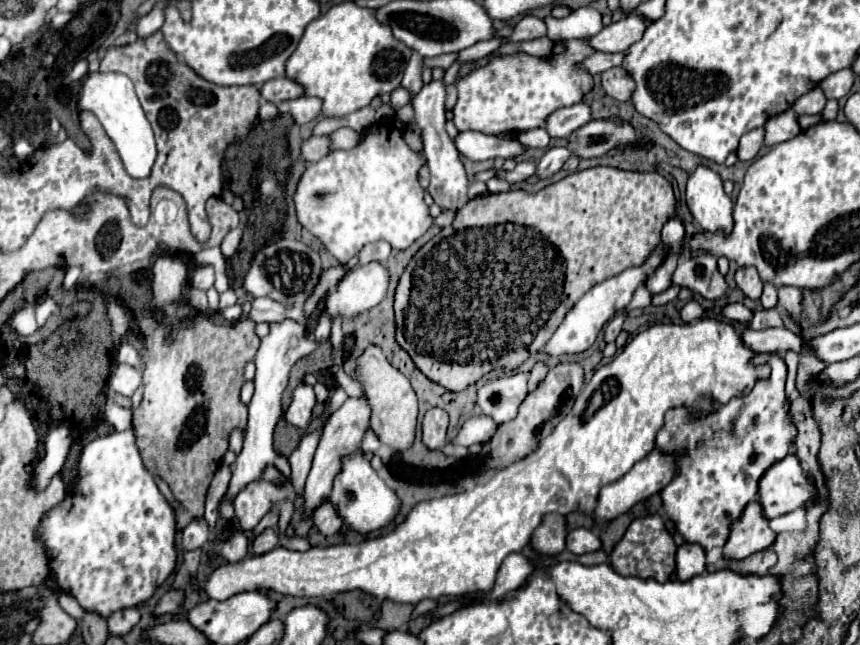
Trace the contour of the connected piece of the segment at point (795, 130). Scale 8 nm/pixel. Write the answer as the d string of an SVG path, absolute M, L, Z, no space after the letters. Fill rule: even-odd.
M786 109L784 113L776 115L776 117L770 117L766 123L764 123L764 143L768 147L772 145L778 145L778 143L784 143L792 137L796 137L802 129L796 121L796 113L792 109Z

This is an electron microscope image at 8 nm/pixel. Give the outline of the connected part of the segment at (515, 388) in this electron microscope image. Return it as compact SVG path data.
M514 373L486 381L476 395L476 413L492 417L498 425L516 417L520 403L528 395L528 375Z

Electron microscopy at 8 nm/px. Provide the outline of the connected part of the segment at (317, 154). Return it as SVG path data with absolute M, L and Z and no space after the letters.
M314 135L314 137L310 137L308 141L304 141L304 145L302 145L302 157L306 159L306 161L318 161L320 157L326 157L332 149L330 149L330 145L332 145L332 141L330 141L330 137L328 135Z

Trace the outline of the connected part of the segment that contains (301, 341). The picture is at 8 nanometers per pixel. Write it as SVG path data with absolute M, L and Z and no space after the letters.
M286 319L282 323L274 323L270 325L270 335L262 339L260 349L254 357L256 363L256 391L254 397L248 405L248 425L246 425L246 433L244 433L244 445L242 451L236 457L236 465L232 467L232 479L228 485L228 491L224 495L224 499L234 501L236 495L252 481L262 479L262 473L266 467L278 467L282 469L282 465L286 465L286 459L282 459L280 455L276 455L276 451L272 449L272 433L274 427L278 423L278 419L282 417L282 391L288 385L288 373L290 367L304 355L310 355L319 344L316 341L310 341L305 336L306 327Z

